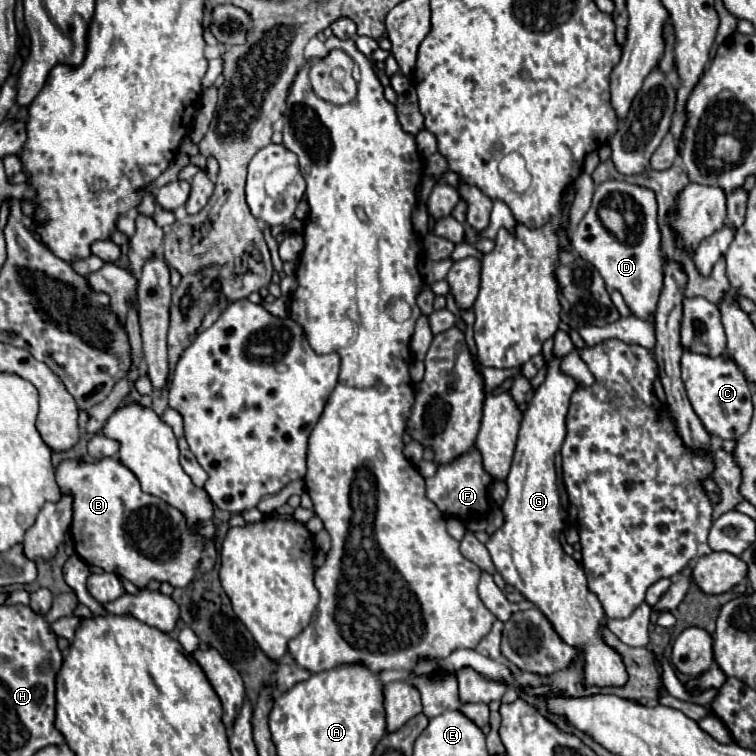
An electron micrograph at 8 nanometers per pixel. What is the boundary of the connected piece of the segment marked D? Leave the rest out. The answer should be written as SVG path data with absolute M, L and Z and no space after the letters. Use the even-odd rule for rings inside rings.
M608 180L602 182L592 198L592 206L570 234L570 244L578 252L580 258L588 260L604 278L610 290L618 290L624 296L624 302L634 312L634 316L644 320L654 320L656 302L662 290L662 276L664 276L664 262L662 262L662 248L660 248L660 228L658 228L658 206L656 196L652 190L628 184L622 180ZM600 208L612 208L624 216L626 224L626 238L624 242L618 240L600 220Z

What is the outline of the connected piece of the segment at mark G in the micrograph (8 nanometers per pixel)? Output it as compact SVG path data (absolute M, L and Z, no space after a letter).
M552 340L544 342L542 356L548 372L544 382L536 388L522 418L512 468L506 478L508 496L502 504L506 520L504 526L490 536L486 548L504 582L514 586L526 600L530 600L548 618L556 634L568 646L582 652L584 684L600 688L622 688L628 682L628 672L624 668L622 656L604 644L604 608L600 600L596 600L596 594L588 590L582 566L572 556L566 556L558 542L558 534L568 516L566 492L558 478L560 446L566 436L568 400L578 384L570 374L560 370L562 358L552 352Z

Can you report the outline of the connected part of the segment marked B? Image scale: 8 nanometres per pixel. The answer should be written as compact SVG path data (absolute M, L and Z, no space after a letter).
M62 460L56 468L56 482L62 492L74 496L74 520L70 532L74 548L86 564L102 568L104 572L116 572L140 590L146 588L150 580L170 582L174 588L184 588L192 582L196 572L214 568L214 544L190 530L176 508L142 492L136 476L132 476L120 460Z

